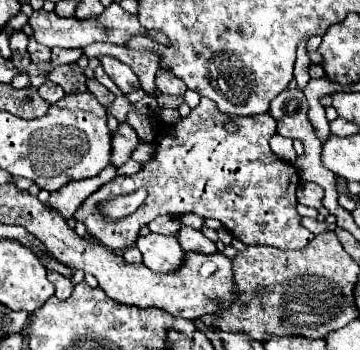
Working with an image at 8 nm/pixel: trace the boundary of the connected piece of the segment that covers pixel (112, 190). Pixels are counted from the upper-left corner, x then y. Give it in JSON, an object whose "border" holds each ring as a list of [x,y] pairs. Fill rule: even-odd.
{"border":[[[202,97],[188,117],[178,119],[170,125],[166,135],[156,139],[158,151],[150,169],[142,169],[138,175],[120,175],[96,191],[96,201],[104,201],[110,195],[126,195],[144,187],[148,191],[146,203],[142,203],[134,215],[118,223],[106,223],[98,213],[94,213],[92,193],[78,207],[74,219],[82,221],[88,233],[112,251],[132,247],[140,229],[158,215],[182,217],[186,213],[196,213],[204,219],[218,219],[246,245],[302,249],[314,239],[314,235],[300,225],[300,215],[296,211],[296,189],[300,183],[298,171],[292,163],[278,159],[268,145],[270,137],[276,133],[276,121],[268,113],[232,117],[232,121],[226,121],[228,117],[218,113],[214,101]]]}

